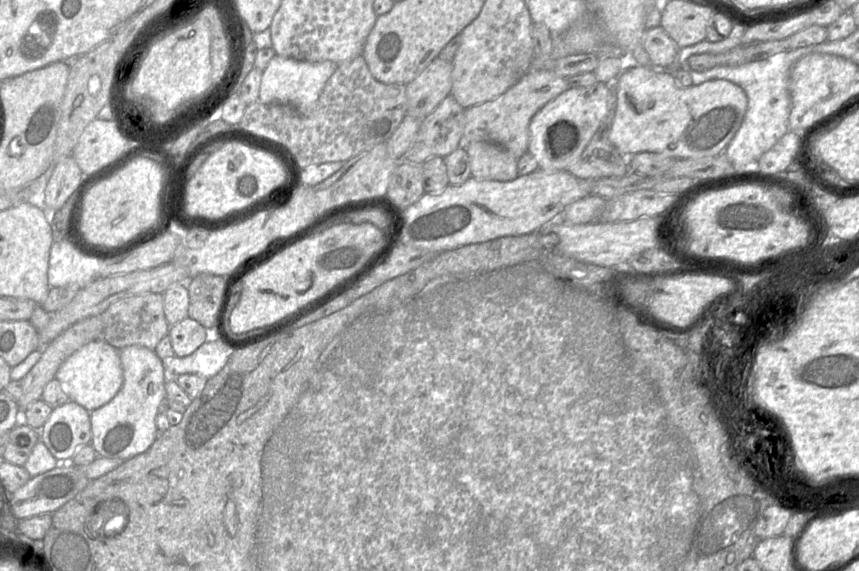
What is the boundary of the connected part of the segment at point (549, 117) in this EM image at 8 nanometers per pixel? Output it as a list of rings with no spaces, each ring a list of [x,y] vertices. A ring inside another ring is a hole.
[[[597,82],[592,86],[569,88],[545,104],[529,124],[528,150],[537,161],[539,170],[566,170],[582,154],[609,111],[610,84]]]

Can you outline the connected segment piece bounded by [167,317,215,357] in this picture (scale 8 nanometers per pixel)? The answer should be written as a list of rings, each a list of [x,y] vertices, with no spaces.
[[[185,318],[170,326],[168,336],[174,354],[177,357],[186,357],[195,352],[203,343],[211,338],[211,333],[197,321]]]

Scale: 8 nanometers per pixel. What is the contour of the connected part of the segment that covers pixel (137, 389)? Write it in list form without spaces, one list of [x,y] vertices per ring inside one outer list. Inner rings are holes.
[[[131,345],[120,349],[119,355],[123,370],[123,385],[111,401],[90,412],[90,444],[98,457],[128,460],[145,452],[158,437],[155,419],[160,406],[166,402],[165,383],[171,376],[154,350]]]

